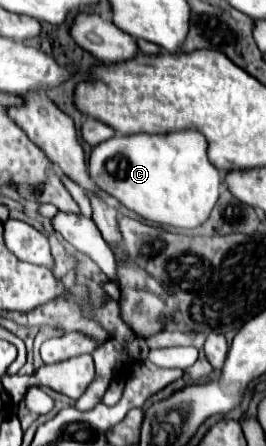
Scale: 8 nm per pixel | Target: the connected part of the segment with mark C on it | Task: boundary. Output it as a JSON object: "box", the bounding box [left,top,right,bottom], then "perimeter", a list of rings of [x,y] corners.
{"box":[89,130,221,228],"perimeter":[[[195,130],[167,132],[167,134],[131,134],[131,136],[113,136],[91,150],[89,156],[89,176],[99,188],[115,196],[125,208],[133,210],[137,216],[161,224],[195,228],[207,220],[217,198],[221,174],[207,158],[207,142]]]}

